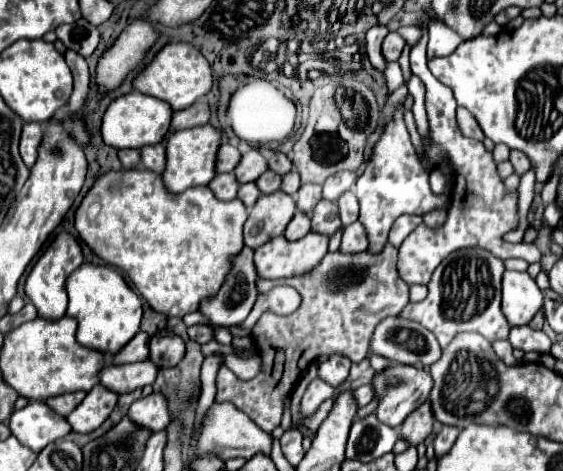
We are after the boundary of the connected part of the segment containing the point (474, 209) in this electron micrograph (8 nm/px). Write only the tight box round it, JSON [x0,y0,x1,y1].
[399,30,541,284]

